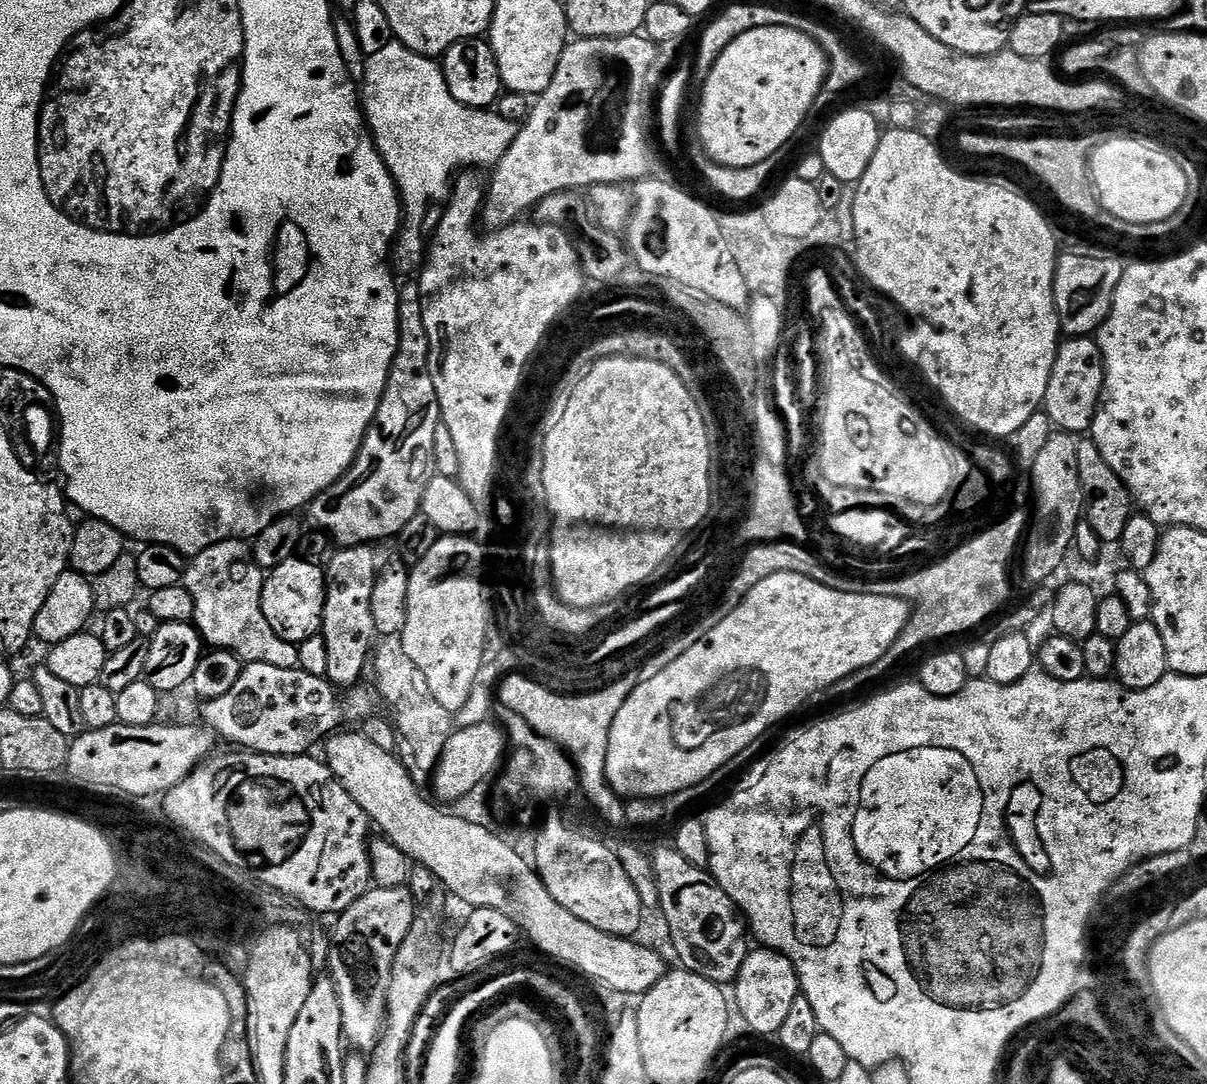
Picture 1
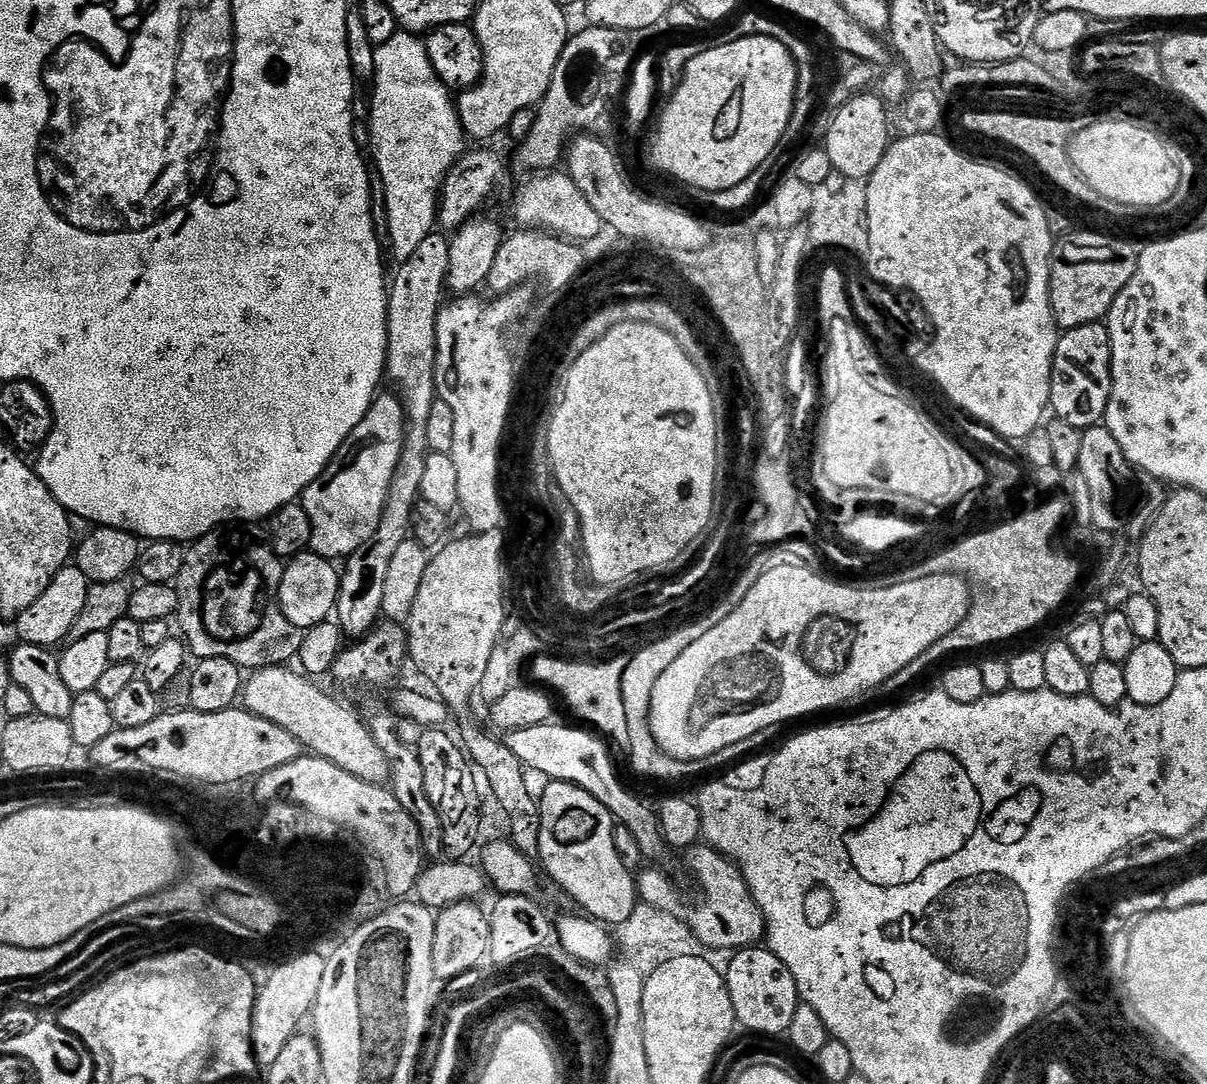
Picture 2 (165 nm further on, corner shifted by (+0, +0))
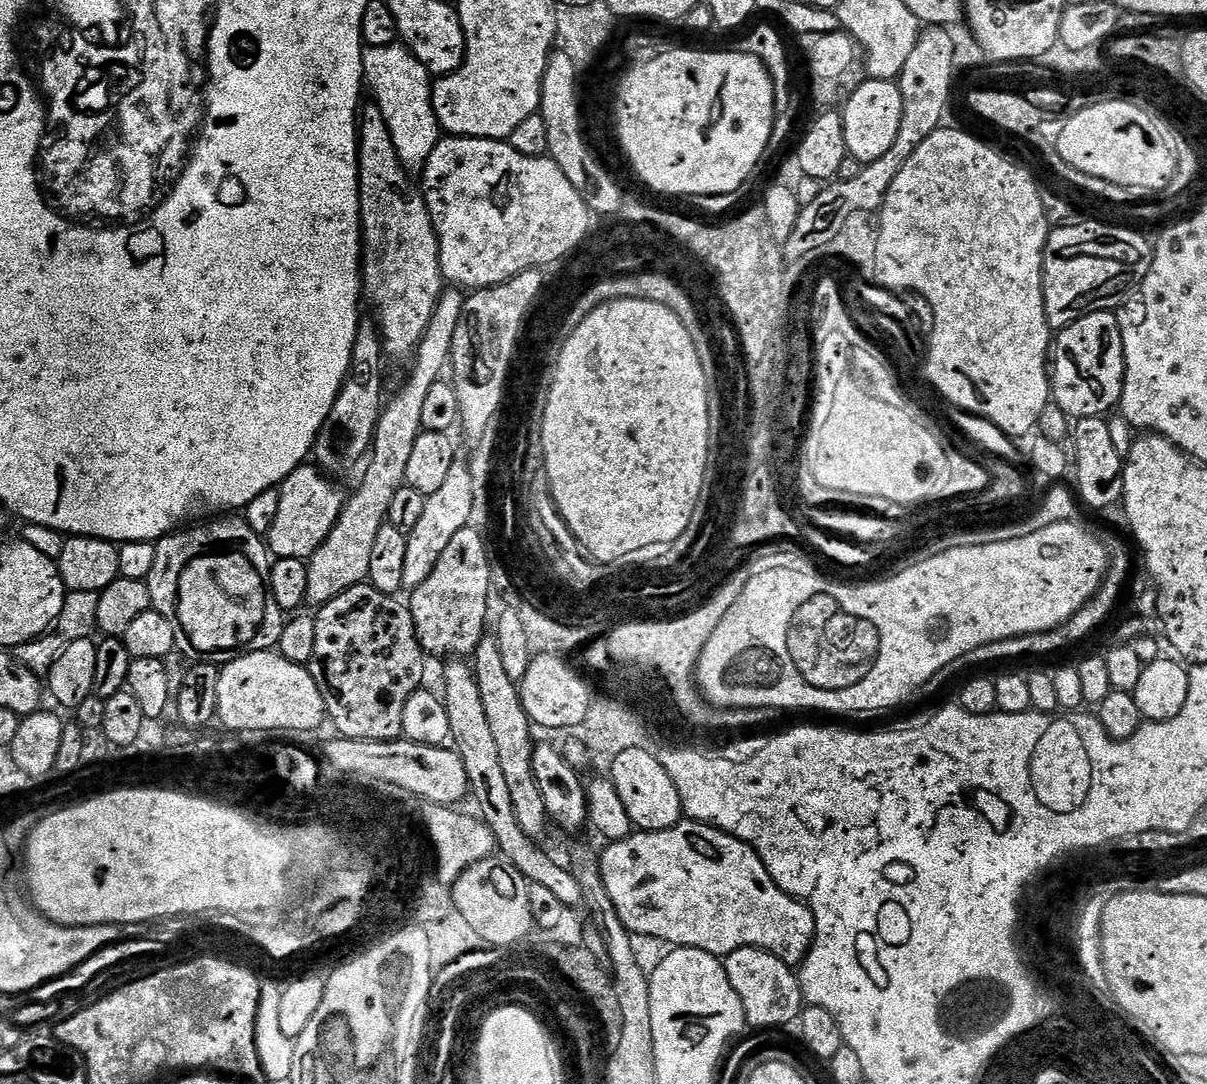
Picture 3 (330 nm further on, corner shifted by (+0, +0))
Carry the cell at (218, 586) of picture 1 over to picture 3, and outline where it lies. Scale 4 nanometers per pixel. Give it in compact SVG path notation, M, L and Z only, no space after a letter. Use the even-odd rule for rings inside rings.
M263 539L248 540L248 544L232 544L232 548L224 548L208 560L196 560L184 572L180 616L184 616L184 628L192 636L192 648L200 652L199 663L223 666L239 656L267 652L279 645L286 614L266 587L272 565L267 543Z

